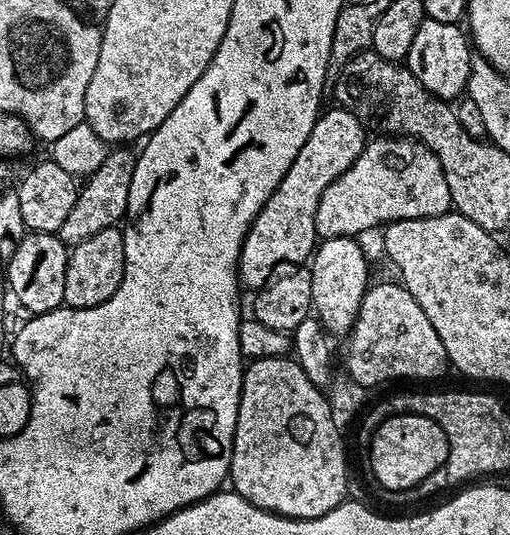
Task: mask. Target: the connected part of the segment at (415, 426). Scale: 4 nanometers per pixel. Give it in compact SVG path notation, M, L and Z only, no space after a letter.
M391 415L375 428L371 439L371 471L387 491L410 492L429 473L446 464L449 445L441 425L424 415Z

